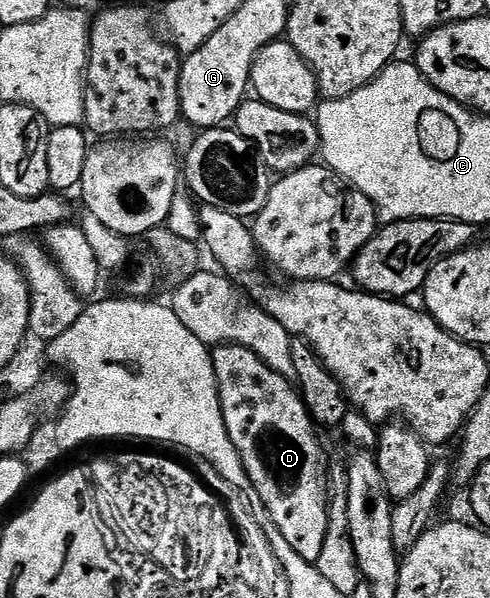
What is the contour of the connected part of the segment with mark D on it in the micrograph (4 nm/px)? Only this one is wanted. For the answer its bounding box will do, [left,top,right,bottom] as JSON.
[212,342,327,563]

